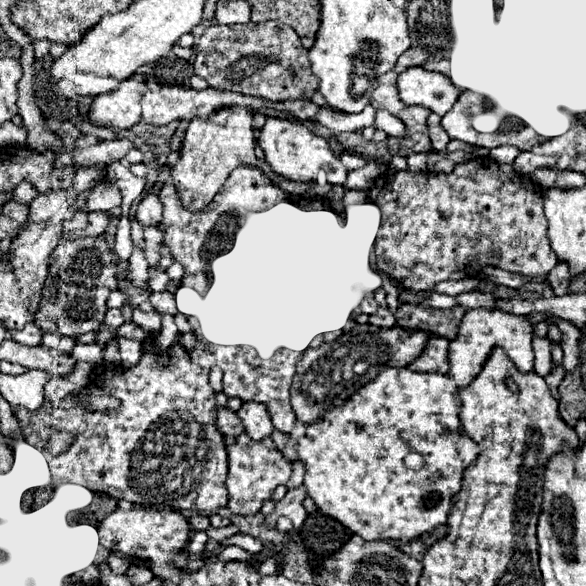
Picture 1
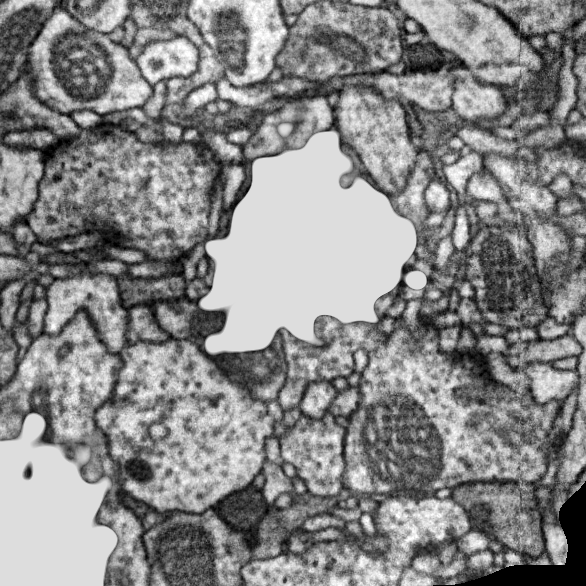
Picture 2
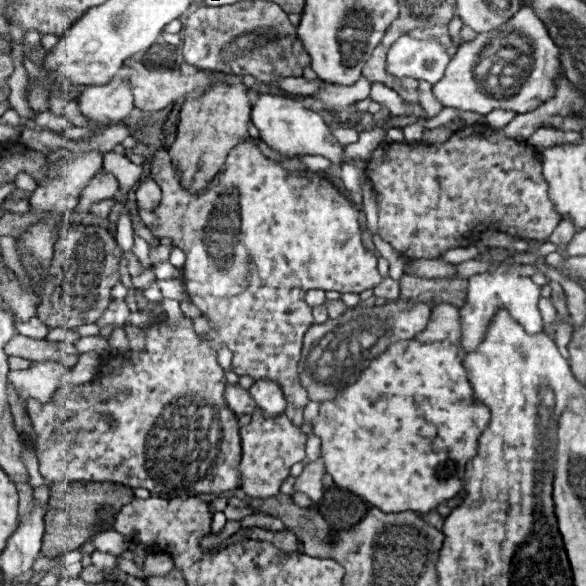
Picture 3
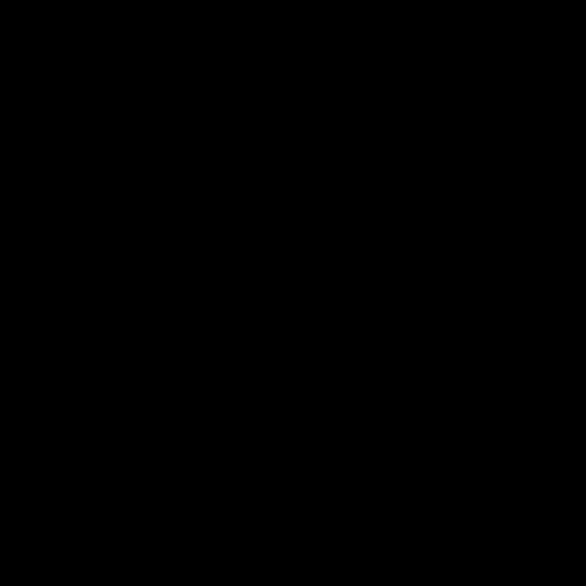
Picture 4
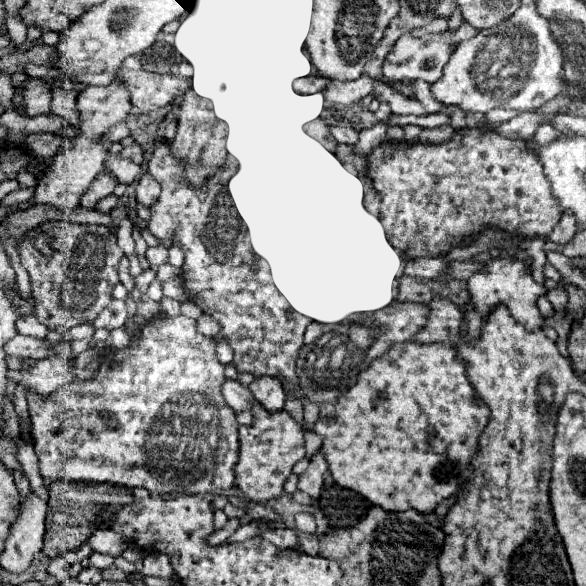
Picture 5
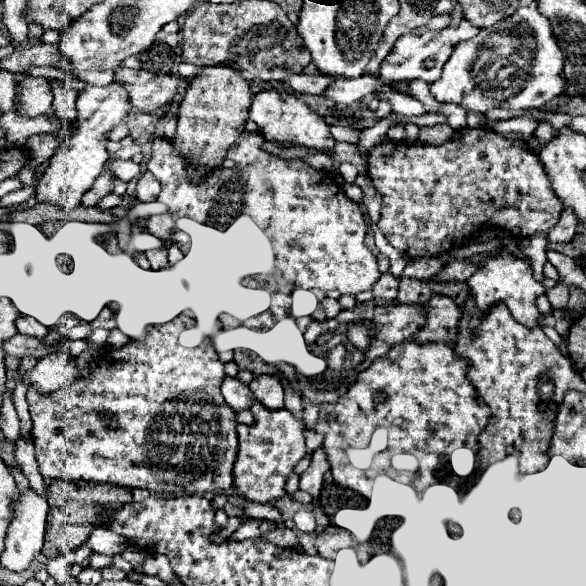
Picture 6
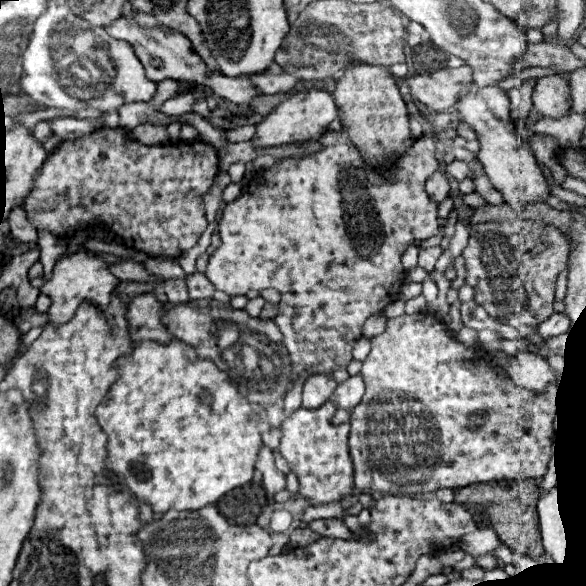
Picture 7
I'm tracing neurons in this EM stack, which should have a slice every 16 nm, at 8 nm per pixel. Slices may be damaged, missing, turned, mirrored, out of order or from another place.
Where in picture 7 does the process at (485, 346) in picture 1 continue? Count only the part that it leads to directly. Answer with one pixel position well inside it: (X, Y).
(78, 276)

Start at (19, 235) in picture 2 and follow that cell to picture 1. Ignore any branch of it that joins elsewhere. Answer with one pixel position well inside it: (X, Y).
(560, 278)

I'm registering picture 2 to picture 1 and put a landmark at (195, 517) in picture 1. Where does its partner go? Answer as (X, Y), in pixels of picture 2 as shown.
(372, 501)

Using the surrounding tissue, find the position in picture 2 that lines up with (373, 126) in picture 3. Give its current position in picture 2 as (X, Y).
(212, 126)

